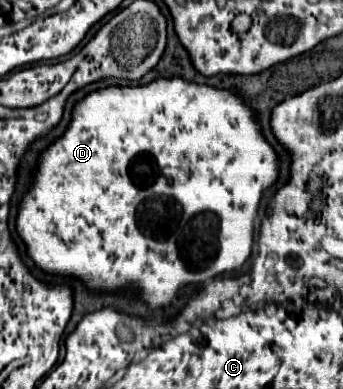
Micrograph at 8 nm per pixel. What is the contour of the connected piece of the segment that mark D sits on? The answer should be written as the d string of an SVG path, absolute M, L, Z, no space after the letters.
M180 77L158 79L144 87L108 87L108 89L94 91L86 95L74 107L72 117L74 119L70 121L66 133L42 153L38 169L34 173L34 183L30 187L30 193L24 197L18 211L18 219L16 219L16 227L28 247L28 255L34 259L34 263L42 271L48 271L54 275L78 277L88 287L100 289L100 291L134 285L138 287L140 297L150 307L164 307L172 299L176 299L180 285L204 283L210 277L214 279L226 271L240 269L246 263L246 259L252 253L252 227L254 227L254 217L260 205L260 197L262 197L262 191L276 181L278 157L274 149L266 143L266 139L260 135L254 113L246 107L244 99L236 95L236 91L224 91L224 89L216 89L208 85L194 85Z

